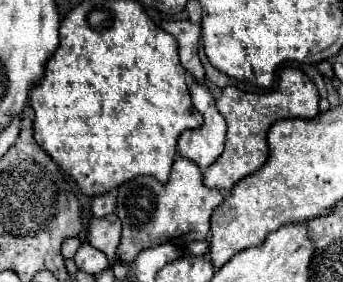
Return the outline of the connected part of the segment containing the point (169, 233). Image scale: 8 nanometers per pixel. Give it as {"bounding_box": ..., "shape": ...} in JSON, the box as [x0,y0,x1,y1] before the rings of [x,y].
{"bounding_box":[116,157,224,263],"shape":[[[176,157],[168,183],[158,183],[154,177],[136,177],[116,189],[116,199],[116,215],[122,221],[118,259],[124,263],[132,263],[140,251],[160,243],[172,243],[182,249],[192,241],[206,239],[210,215],[224,201],[220,191],[208,189],[202,183],[202,171],[184,157]]]}

